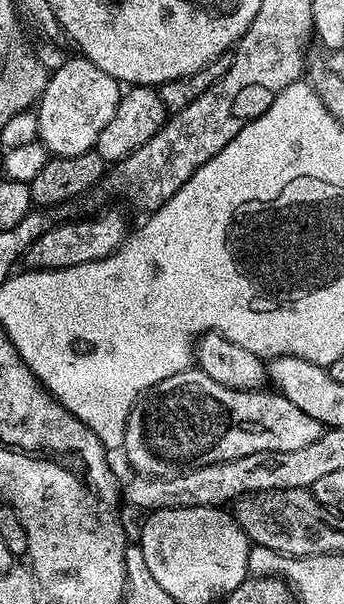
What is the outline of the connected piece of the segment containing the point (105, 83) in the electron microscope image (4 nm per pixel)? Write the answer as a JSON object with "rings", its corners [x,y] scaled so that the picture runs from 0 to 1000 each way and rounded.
{"rings":[[[198,96],[140,124],[134,146],[116,156],[105,197],[116,207],[113,233],[140,245],[142,257],[215,260],[265,250],[285,225],[331,192],[355,161],[352,137],[331,126],[297,119],[256,96]]]}

